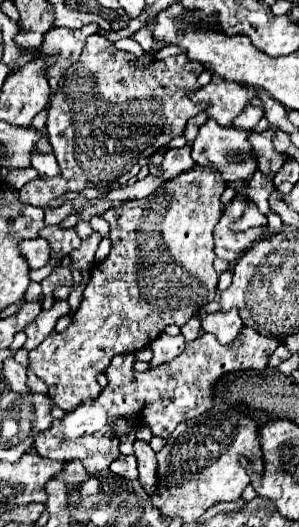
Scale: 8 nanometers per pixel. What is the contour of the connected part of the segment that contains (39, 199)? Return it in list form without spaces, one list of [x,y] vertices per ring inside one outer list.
[[[92,34],[86,40],[80,60],[66,70],[48,108],[46,132],[62,172],[56,178],[38,176],[24,184],[20,202],[48,208],[50,200],[66,192],[78,194],[86,186],[112,190],[112,184],[140,158],[182,136],[188,118],[202,112],[202,106],[186,98],[186,90],[198,88],[200,62],[190,62],[184,54],[178,54],[156,60],[146,70],[136,70],[128,64],[130,58],[132,54],[116,50],[104,36]]]

